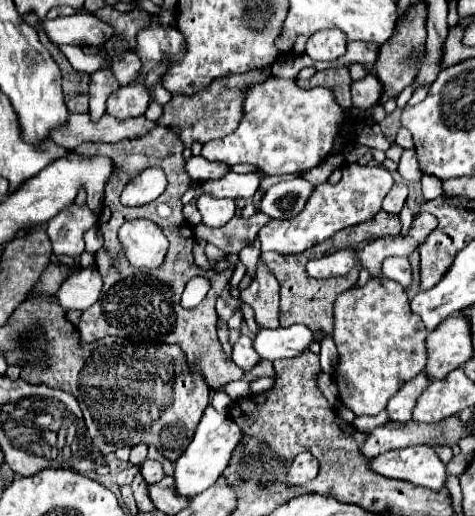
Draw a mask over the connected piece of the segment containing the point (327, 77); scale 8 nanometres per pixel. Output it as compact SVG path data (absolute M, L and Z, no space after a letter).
M335 66L335 68L327 68L327 70L321 70L321 72L315 72L309 80L303 80L303 82L297 82L299 88L315 88L315 86L325 86L329 90L335 92L335 98L337 98L337 104L341 108L351 108L351 76L347 72L345 66Z

